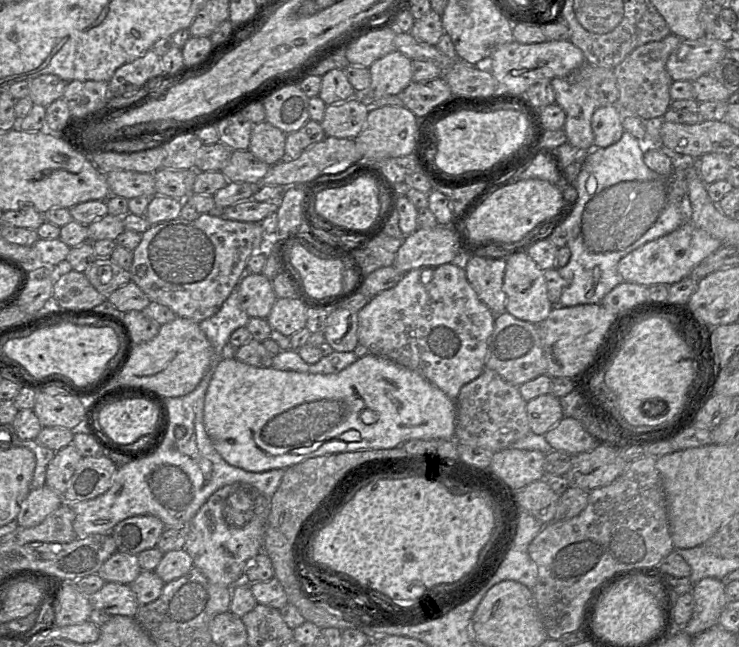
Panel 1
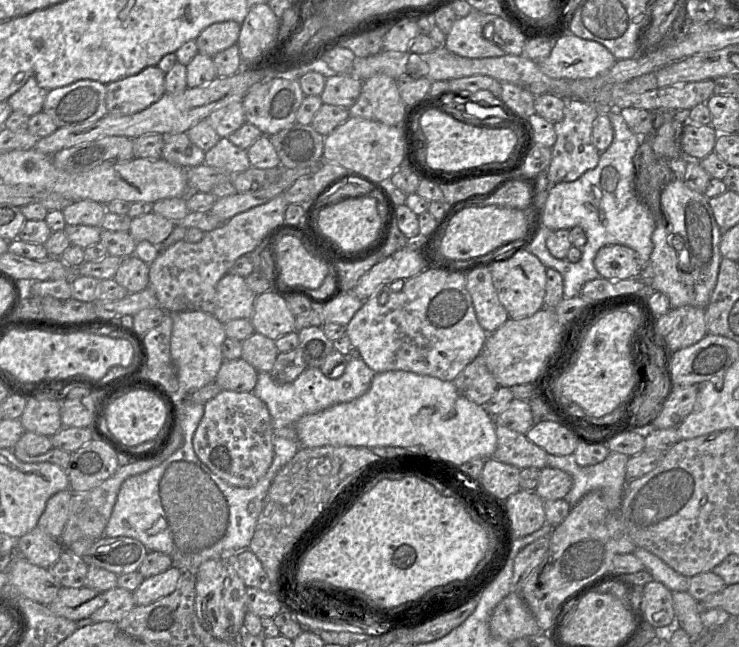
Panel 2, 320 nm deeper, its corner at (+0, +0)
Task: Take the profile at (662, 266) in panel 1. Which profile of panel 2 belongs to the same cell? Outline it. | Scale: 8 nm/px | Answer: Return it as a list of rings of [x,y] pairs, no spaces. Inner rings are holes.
[[[621,244],[602,247],[594,265],[600,276],[608,280],[629,279],[646,272],[637,252]]]

